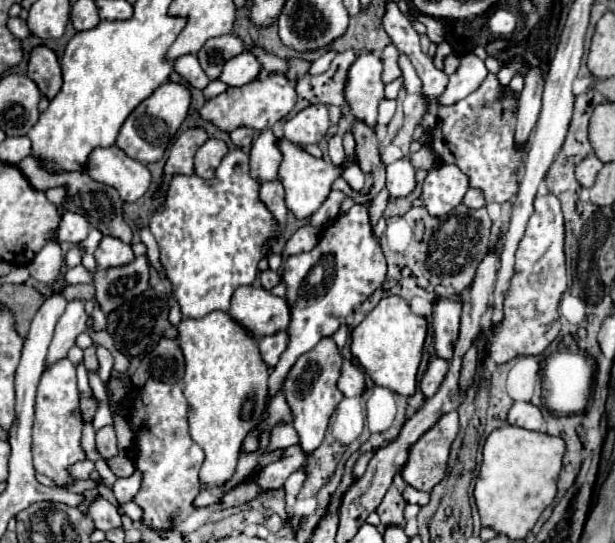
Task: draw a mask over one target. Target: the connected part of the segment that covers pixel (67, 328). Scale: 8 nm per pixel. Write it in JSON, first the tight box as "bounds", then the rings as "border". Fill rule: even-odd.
{"bounds":[46,299,88,367],"border":[[[82,299],[68,301],[66,311],[58,319],[58,325],[56,325],[56,333],[54,333],[52,345],[48,349],[46,367],[62,357],[66,357],[66,353],[74,345],[76,337],[86,329],[86,319],[88,319],[88,315],[84,311],[84,301]]]}

